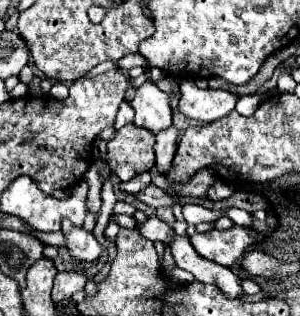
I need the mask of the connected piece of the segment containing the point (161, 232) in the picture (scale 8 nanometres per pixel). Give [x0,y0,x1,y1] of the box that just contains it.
[136,217,176,243]

